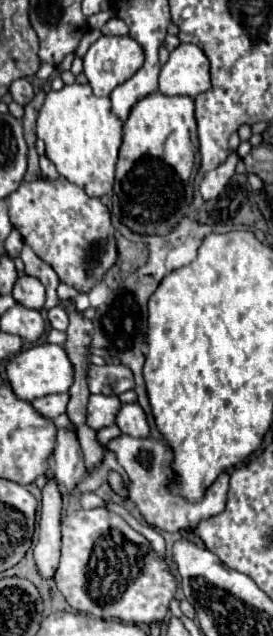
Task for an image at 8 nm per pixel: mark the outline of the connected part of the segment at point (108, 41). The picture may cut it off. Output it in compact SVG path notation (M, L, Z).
M101 36L85 54L83 66L85 76L93 88L95 96L109 96L113 88L129 80L145 62L145 54L139 42L135 42L131 36Z

